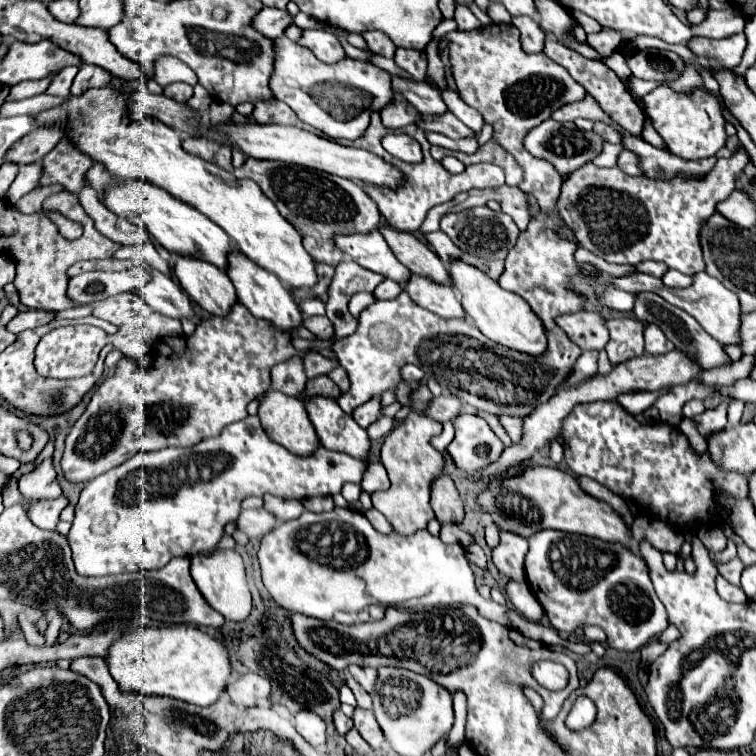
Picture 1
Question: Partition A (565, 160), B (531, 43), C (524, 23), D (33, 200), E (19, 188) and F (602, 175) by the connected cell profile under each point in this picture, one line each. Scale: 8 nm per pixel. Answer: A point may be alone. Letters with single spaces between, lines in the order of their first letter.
A
B C
D
E
F

